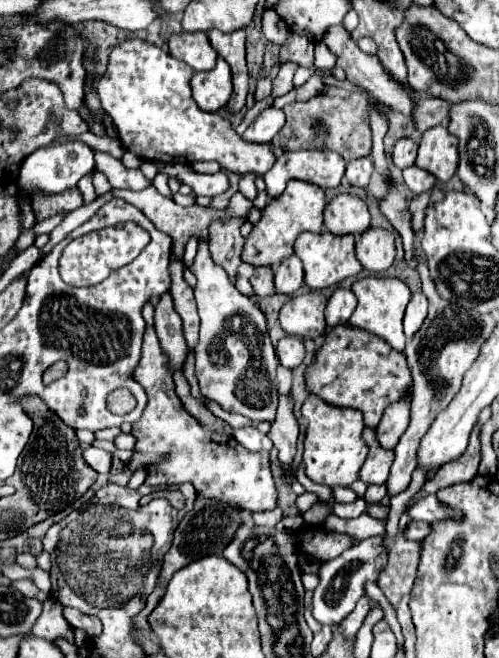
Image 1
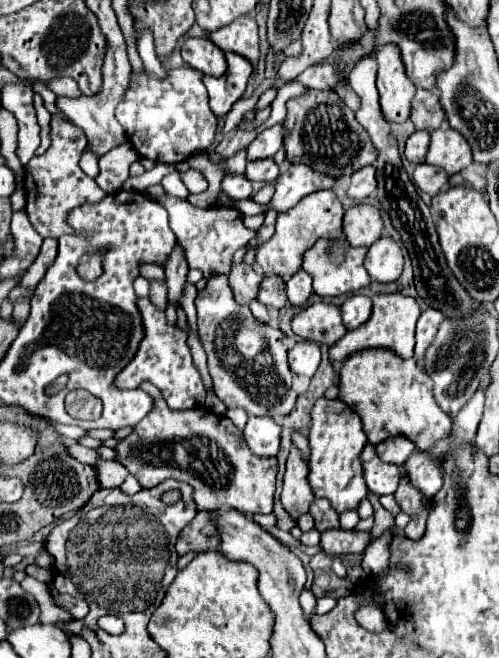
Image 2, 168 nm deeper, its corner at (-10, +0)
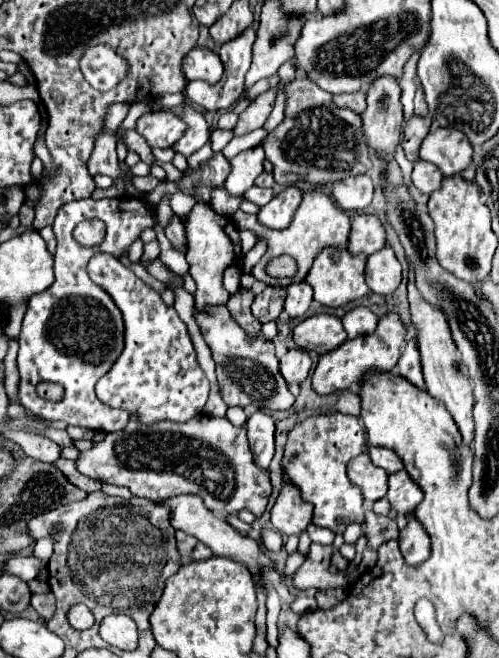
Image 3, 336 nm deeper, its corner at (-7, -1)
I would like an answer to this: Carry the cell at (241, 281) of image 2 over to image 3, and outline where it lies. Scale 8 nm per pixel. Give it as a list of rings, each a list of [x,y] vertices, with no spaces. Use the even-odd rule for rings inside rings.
[[[239,288],[235,294],[229,296],[229,302],[227,302],[231,316],[247,332],[247,336],[259,336],[259,328],[261,328],[259,320],[255,320],[255,316],[251,314],[253,298],[255,298],[255,294],[251,290]]]

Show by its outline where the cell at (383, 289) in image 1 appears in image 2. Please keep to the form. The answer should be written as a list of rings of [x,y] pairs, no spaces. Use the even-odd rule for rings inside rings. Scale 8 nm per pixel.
[[[378,295],[372,299],[374,307],[372,307],[372,317],[358,329],[348,331],[344,335],[344,339],[340,339],[338,343],[334,343],[330,347],[330,361],[338,361],[342,363],[344,359],[348,359],[352,353],[364,351],[364,349],[390,349],[394,351],[398,357],[402,359],[410,359],[414,355],[414,327],[416,327],[416,319],[420,317],[420,307],[412,297],[406,295]]]

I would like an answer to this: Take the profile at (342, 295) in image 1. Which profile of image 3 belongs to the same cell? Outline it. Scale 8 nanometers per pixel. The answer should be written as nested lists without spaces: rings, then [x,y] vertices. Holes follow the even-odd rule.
[[[355,306],[343,316],[343,328],[347,332],[347,338],[357,338],[363,334],[369,334],[377,328],[377,316],[363,306]]]

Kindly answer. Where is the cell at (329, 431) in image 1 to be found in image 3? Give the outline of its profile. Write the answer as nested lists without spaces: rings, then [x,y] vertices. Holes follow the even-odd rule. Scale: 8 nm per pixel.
[[[341,412],[311,416],[289,432],[283,454],[283,470],[289,482],[301,490],[303,500],[315,506],[313,524],[331,528],[335,534],[339,534],[347,524],[363,522],[363,496],[347,476],[347,462],[361,454],[365,440],[367,436],[361,420]]]

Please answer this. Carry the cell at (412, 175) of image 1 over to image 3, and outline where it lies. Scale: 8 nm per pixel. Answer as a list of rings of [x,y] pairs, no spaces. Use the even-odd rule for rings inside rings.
[[[417,160],[415,162],[411,178],[413,178],[415,188],[419,188],[423,194],[431,194],[431,192],[439,190],[441,182],[443,182],[441,170],[435,164],[425,162],[425,160]]]

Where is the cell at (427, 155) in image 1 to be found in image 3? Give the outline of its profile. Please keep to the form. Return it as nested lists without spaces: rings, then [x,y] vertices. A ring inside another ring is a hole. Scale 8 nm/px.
[[[435,128],[421,144],[421,160],[441,168],[445,176],[463,172],[471,164],[473,148],[457,128]]]

